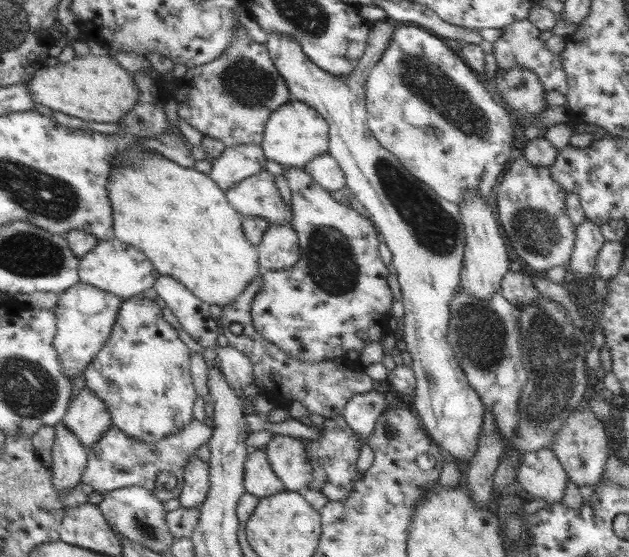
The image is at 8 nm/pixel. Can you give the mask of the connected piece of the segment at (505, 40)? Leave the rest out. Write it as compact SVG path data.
M520 20L510 27L502 29L502 32L502 36L493 43L498 69L510 70L522 67L532 70L540 77L544 85L547 94L547 107L565 106L568 98L567 74L564 71L564 66L560 66L561 58L546 48L546 41L540 40L540 36L542 36L540 28L536 28L530 20Z

